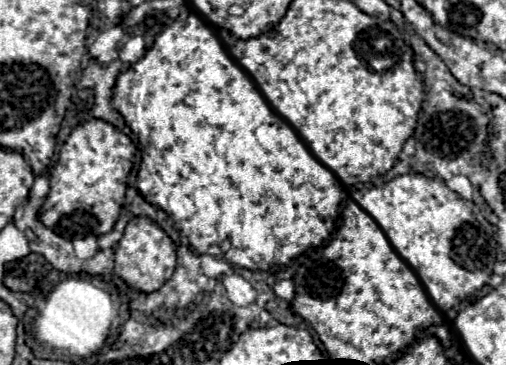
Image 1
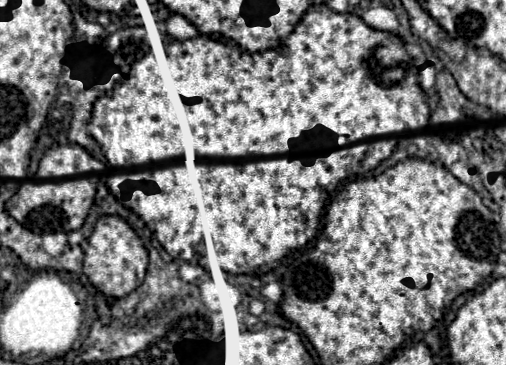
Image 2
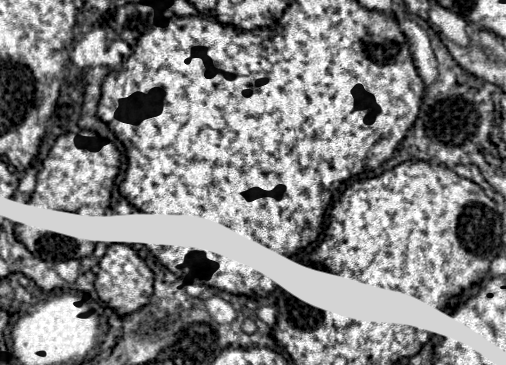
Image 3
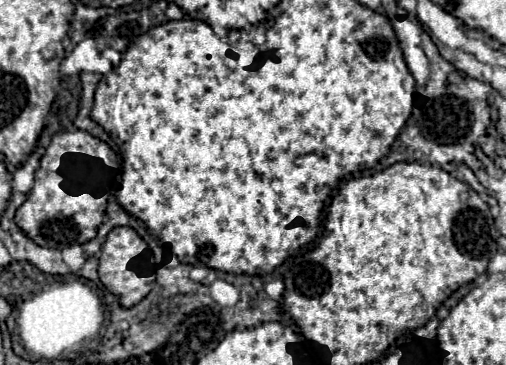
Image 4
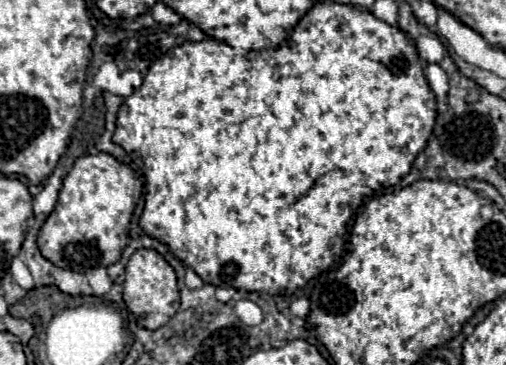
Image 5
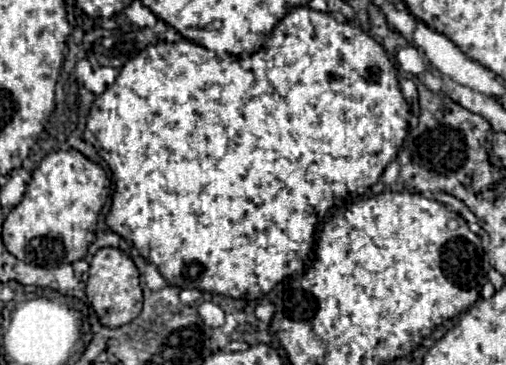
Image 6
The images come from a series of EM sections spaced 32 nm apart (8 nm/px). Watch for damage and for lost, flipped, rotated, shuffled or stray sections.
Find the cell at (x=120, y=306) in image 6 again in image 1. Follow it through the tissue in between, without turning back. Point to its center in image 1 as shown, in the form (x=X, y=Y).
(x=146, y=259)

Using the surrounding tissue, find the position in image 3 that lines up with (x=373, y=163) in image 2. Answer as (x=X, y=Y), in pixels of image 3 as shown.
(x=374, y=162)

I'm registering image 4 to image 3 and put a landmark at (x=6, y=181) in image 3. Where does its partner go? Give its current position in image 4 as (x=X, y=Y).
(x=3, y=180)

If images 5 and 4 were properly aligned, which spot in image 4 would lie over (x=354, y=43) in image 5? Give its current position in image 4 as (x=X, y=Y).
(x=334, y=26)

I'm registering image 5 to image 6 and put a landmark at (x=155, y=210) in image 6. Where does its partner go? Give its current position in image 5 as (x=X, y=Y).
(x=188, y=212)

